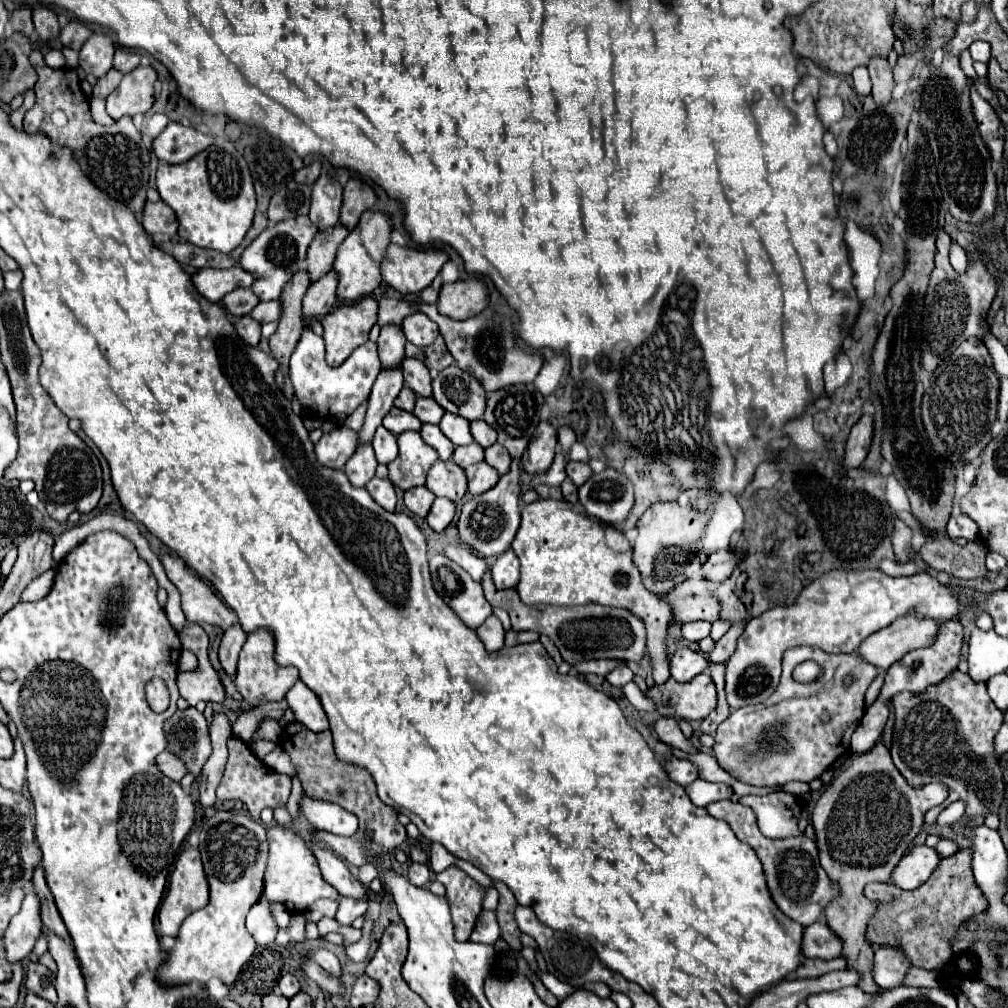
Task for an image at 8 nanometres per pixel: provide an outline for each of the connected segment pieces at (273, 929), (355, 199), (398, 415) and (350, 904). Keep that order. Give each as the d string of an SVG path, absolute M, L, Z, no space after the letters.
M261 898L247 914L247 930L257 944L267 946L277 936L277 924L269 914L269 900Z
M351 178L343 190L343 206L341 206L341 224L351 230L359 222L365 210L371 210L375 204L375 194L371 186L361 182L359 178Z
M391 408L389 414L383 418L383 426L397 436L397 434L407 432L407 430L419 430L421 422L411 412L403 412L399 408Z
M341 898L339 900L339 910L337 910L337 922L343 926L351 926L357 916L363 916L367 912L367 902L365 900L351 900L351 898Z

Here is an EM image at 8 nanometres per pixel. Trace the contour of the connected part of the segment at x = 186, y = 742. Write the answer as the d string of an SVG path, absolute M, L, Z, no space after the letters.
M195 708L177 710L175 716L165 722L165 736L169 740L167 750L185 762L189 774L199 778L203 764L211 754L205 716Z

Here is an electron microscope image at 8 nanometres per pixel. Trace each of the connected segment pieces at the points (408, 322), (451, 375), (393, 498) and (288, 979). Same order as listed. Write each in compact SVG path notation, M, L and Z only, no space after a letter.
M415 312L403 320L403 334L415 346L429 346L439 336L437 324L423 312Z
M457 364L447 366L433 378L435 402L453 414L467 420L479 420L485 412L485 390L483 386Z
M373 478L367 486L367 492L371 494L371 498L381 504L381 508L385 508L387 512L395 512L395 504L397 504L397 494L395 494L395 486L391 484L391 480L381 480L381 478Z
M285 974L285 976L279 980L279 990L281 990L283 996L293 998L293 996L299 992L299 980L297 980L293 974Z

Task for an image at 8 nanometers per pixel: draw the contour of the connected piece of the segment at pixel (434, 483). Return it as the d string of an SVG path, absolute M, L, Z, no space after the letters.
M437 460L427 472L427 488L435 496L445 496L457 502L467 492L467 478L463 468L459 468L455 462Z

